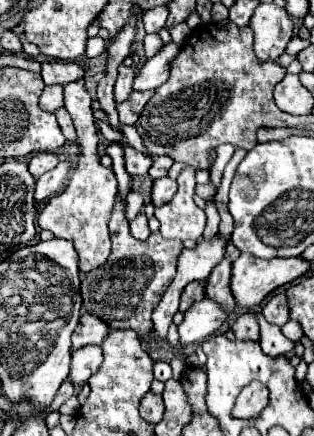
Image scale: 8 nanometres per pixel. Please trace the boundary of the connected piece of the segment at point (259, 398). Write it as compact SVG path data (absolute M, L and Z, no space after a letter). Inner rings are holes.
M251 382L247 384L233 406L231 416L233 418L253 418L257 416L265 406L269 404L269 390L261 382Z

